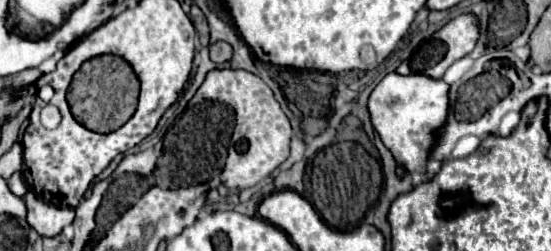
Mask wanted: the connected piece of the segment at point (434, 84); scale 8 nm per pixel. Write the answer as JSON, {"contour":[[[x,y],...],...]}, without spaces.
{"contour":[[[391,72],[375,86],[367,106],[375,130],[397,162],[397,176],[403,178],[405,172],[425,174],[429,154],[437,142],[437,130],[447,122],[449,86],[443,80],[435,80],[425,74],[401,76]]]}

